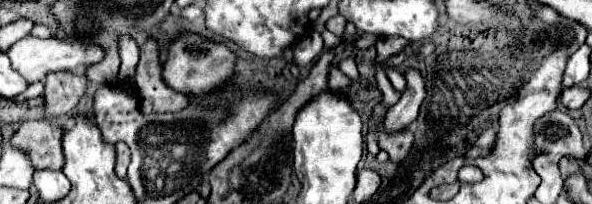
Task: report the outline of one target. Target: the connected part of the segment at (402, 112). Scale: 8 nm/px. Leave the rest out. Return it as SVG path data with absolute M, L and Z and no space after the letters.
M406 68L404 78L406 78L406 90L402 92L400 100L386 112L386 130L388 132L404 130L410 122L414 122L418 118L420 104L426 98L426 82L424 82L424 76L420 70Z

